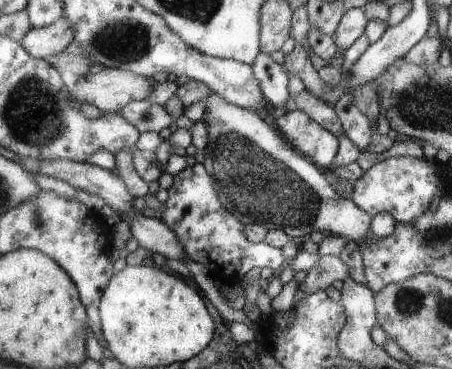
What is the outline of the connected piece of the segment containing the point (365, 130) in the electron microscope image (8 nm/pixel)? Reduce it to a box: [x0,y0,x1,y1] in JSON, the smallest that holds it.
[334,93,371,151]

